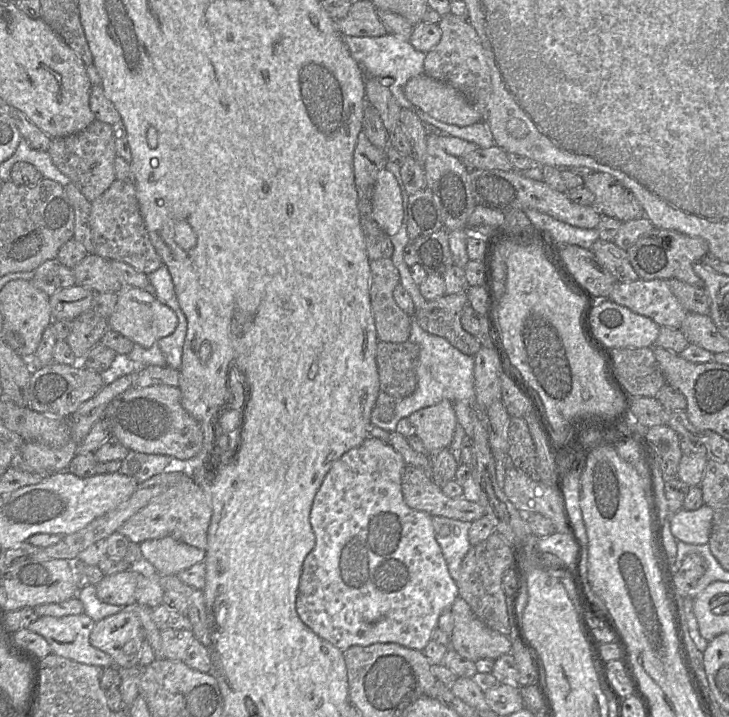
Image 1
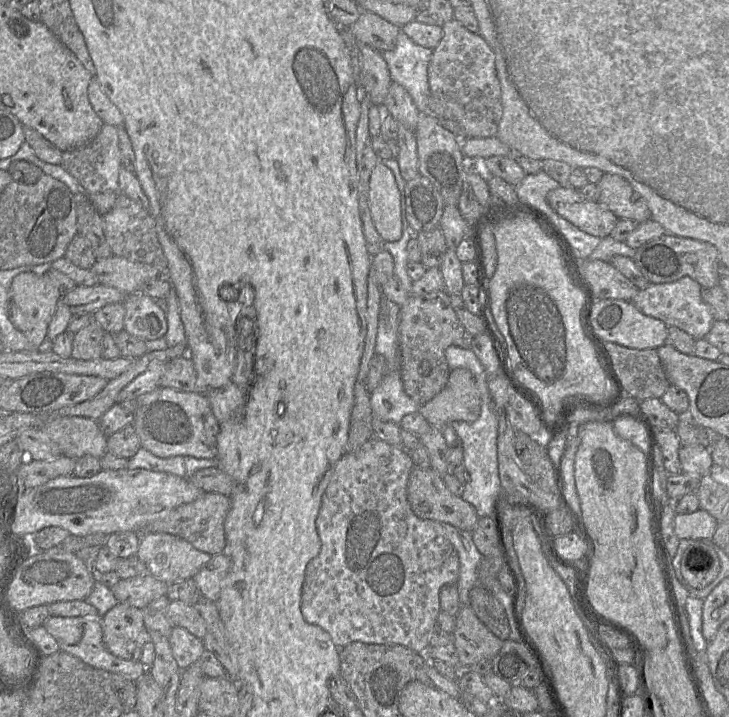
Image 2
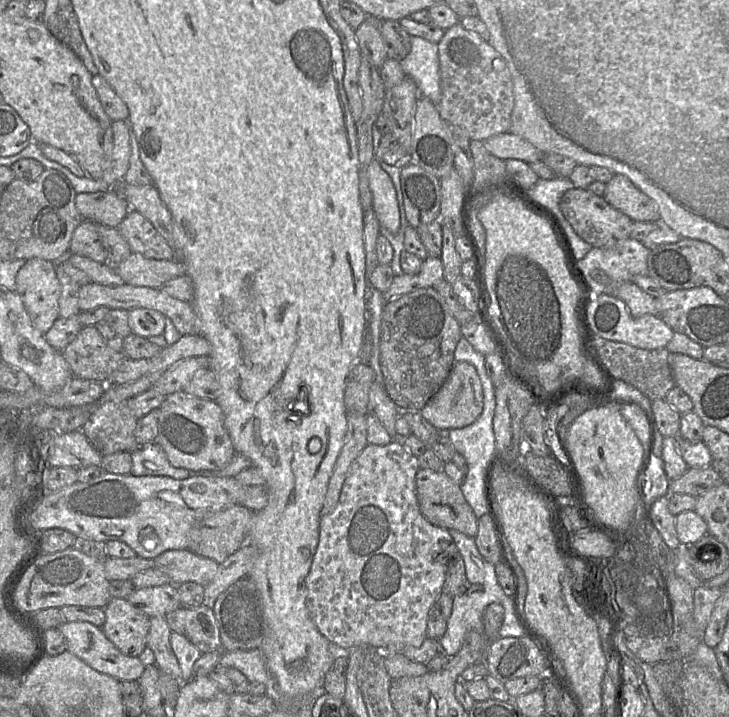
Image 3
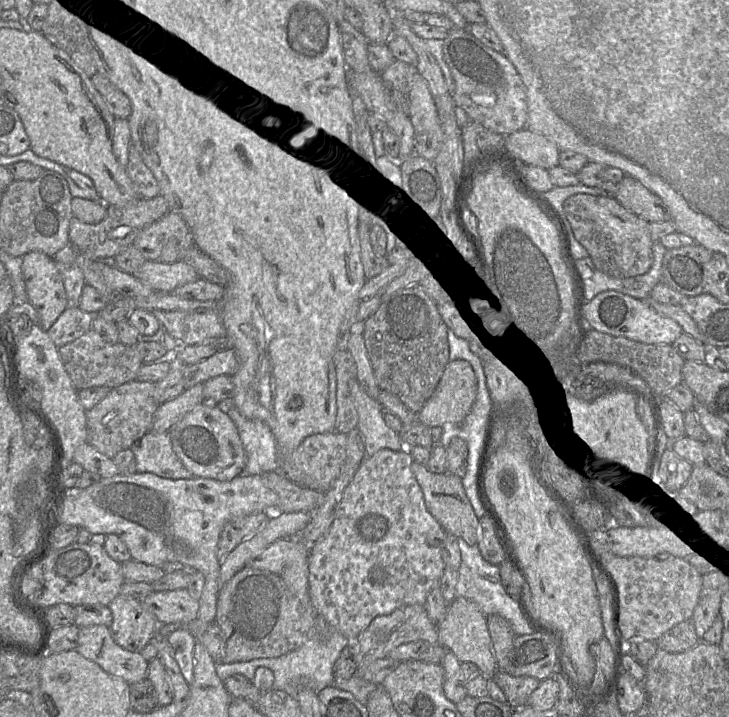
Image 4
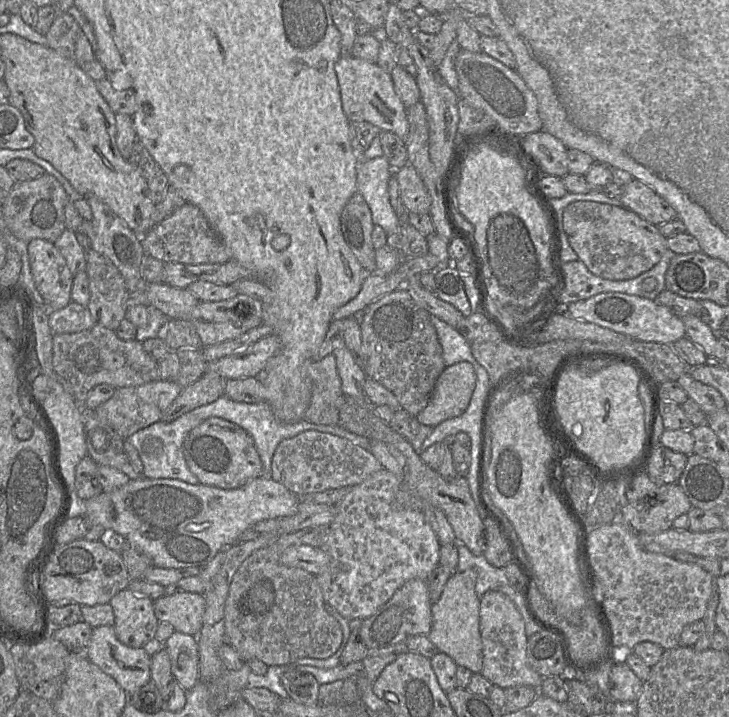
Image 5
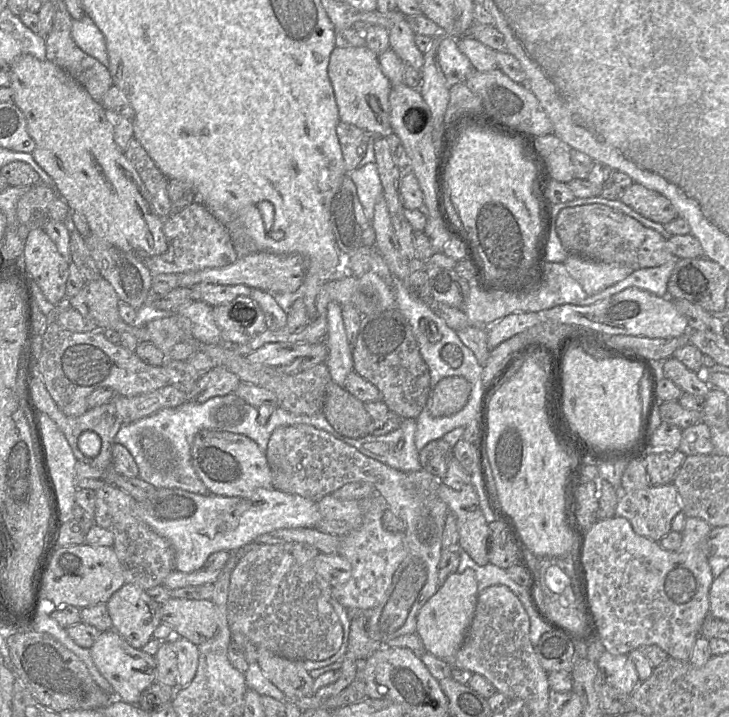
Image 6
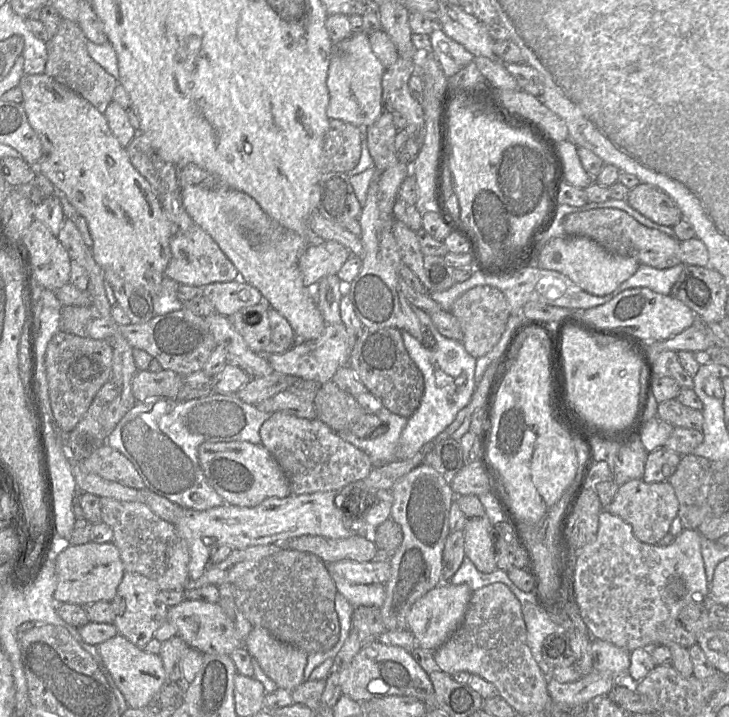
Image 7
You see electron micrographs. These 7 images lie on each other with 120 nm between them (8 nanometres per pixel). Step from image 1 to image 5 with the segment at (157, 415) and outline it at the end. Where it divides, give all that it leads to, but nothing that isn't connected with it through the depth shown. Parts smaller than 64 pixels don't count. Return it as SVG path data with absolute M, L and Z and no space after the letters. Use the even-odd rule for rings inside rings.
M212 417L190 431L183 443L189 470L204 485L235 489L263 475L262 462L251 436L238 425Z

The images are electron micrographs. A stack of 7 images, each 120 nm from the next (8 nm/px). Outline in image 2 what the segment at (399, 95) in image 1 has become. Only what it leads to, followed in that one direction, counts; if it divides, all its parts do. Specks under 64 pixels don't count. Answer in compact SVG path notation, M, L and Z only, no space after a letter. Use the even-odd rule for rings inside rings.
M402 30L397 37L395 48L390 51L382 52L392 81L401 85L410 94L420 113L430 113L431 91L428 78L428 67L432 58L432 53L432 49L416 44L406 36Z

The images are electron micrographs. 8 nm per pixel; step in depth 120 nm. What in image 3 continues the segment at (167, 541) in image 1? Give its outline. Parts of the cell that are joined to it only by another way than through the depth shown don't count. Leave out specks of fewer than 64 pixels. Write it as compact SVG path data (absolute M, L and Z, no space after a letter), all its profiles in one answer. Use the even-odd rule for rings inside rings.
M188 549L165 551L154 558L154 565L169 576L170 584L196 582L203 587L212 581L219 568L213 559L196 555Z

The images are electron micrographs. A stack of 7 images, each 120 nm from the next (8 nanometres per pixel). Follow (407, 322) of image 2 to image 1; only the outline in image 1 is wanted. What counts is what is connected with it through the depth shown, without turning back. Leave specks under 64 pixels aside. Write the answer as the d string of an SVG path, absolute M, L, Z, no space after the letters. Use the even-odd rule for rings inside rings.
M466 293L445 294L426 301L410 316L427 333L445 338L466 355L475 356L482 347L480 342L461 325L463 308L468 304Z

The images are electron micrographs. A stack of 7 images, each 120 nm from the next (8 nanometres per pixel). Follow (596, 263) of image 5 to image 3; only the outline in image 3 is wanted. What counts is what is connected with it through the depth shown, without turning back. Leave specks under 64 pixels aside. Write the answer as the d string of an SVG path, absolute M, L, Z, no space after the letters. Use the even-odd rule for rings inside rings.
M573 188L564 193L560 209L576 234L585 242L597 248L609 248L630 238L633 220L612 207L602 196L597 196L586 188Z

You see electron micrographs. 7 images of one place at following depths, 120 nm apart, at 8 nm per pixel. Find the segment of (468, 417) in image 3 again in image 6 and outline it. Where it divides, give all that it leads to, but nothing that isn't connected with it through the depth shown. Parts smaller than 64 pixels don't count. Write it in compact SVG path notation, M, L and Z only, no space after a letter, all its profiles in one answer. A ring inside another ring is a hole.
M449 376L440 380L431 392L430 414L434 417L452 416L467 404L471 384L461 376Z

